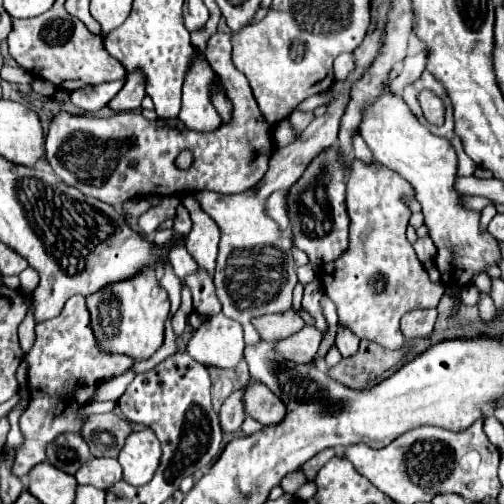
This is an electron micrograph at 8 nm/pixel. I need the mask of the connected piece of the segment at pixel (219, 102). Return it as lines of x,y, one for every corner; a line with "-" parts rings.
214,75
214,81
210,83
210,101
212,101
214,109
220,113
222,123
232,121
232,103
230,103
230,99
228,99
218,75

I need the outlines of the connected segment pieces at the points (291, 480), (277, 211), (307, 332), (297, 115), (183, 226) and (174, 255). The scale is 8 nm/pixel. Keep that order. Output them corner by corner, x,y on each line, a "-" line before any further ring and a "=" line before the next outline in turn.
294,471
294,473
288,473
288,475
282,479
280,487
282,487
286,493
294,495
304,483
306,483
306,477
302,475
302,471
=
276,191
266,199
266,215
278,223
280,231
288,229
288,213
284,209
284,191
=
306,325
298,333
286,337
286,339
274,341
272,347
276,349
278,355
282,355
288,361
310,363
312,357
316,355
316,351
318,351
320,341
322,341
322,331
318,331
312,325
=
294,111
292,115
290,115
290,121
292,121
292,125
296,127
296,131
298,133
302,133
302,129
310,123
314,119
314,115
308,111
308,113
300,113
300,111
=
178,205
176,209
176,217
174,217
174,233
186,233
190,231
192,223
190,223
190,215
188,215
188,209
184,205
=
185,245
172,247
169,253
169,261
174,268
175,274
181,280
184,280
190,274
195,274
199,269
198,264
188,253

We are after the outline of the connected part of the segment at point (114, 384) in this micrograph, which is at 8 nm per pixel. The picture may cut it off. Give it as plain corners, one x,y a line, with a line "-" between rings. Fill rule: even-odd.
128,370
109,382
99,384
91,402
117,401
135,376
136,374
132,370

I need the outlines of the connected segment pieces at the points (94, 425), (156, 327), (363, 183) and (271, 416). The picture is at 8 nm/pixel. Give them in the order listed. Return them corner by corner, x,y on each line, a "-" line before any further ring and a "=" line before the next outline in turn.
114,413
88,415
84,417
80,429
80,435
84,437
84,441
88,441
88,447
94,457
118,457
130,433
130,423
=
152,269
140,273
140,277
132,277
132,281
108,285
108,289
86,297
86,305
96,343
102,351
128,355
134,361
142,361
152,357
162,347
166,319
170,315
170,301
166,291
156,281
=
354,159
350,163
350,175
346,181
350,243
348,243
348,249
336,261
330,261
320,269
324,293
334,301
338,309
338,323
344,327
350,327
358,339
384,345
390,351
398,351
404,345
404,337
398,325
400,317
418,307
436,307
440,297
446,293
446,285
442,281
436,281
436,283
430,281
420,259
416,259
416,251
406,239
406,227
408,227
408,219
412,211
404,203
402,199
404,195
414,197
414,189
396,171
380,163
364,163
360,159
=
250,381
244,387
244,407
246,407
246,415
254,417
262,425
280,423
284,419
284,413
286,413
280,397
276,397
260,381

